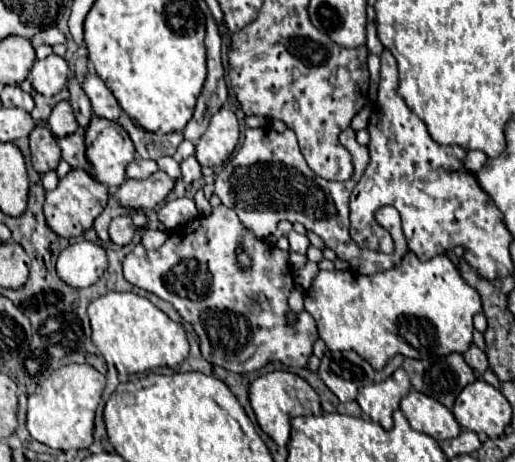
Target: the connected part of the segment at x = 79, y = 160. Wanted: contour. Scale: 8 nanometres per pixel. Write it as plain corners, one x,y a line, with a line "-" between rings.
81,130
71,134
69,138
57,138
57,144
63,152
65,162
69,162
73,168
83,168
87,172
93,172
93,166
85,156
85,136

